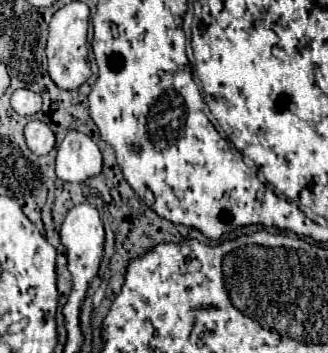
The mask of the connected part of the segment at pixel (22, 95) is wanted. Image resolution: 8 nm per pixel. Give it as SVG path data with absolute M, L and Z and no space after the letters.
M18 89L18 91L12 93L10 105L12 105L12 109L14 109L18 115L32 117L34 113L40 111L42 99L40 99L40 95L36 95L36 93L30 91L30 89Z

